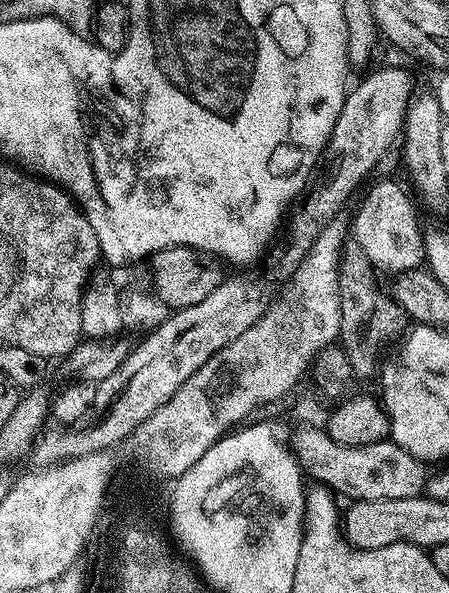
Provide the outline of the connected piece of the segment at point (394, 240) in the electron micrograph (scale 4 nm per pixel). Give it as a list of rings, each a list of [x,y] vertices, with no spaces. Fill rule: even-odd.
[[[376,180],[364,189],[365,197],[362,198],[357,213],[351,216],[352,239],[363,246],[363,254],[367,254],[378,273],[408,274],[413,269],[420,269],[425,260],[423,224],[417,221],[413,200],[405,193],[403,185],[396,184],[393,180]]]

